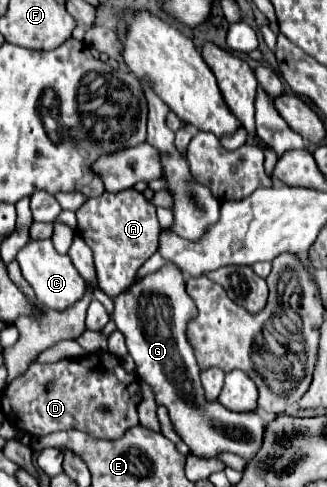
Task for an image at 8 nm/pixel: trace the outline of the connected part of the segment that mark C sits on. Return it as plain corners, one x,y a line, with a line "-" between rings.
43,239
43,241
29,241
19,253
17,253
17,261
21,267
21,275
23,279
33,287
35,297
41,305
45,305
47,309
53,311
65,311
67,307
75,305
79,299
83,299
85,291
87,291
87,283
85,279
79,275
79,271
75,269
73,261
69,259
69,255
61,255
53,249
51,239

